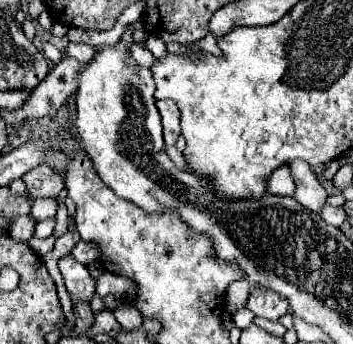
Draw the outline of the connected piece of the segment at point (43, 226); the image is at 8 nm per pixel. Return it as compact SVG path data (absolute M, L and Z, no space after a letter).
M50 218L50 220L42 220L42 222L36 224L34 236L36 236L36 238L48 238L48 236L52 234L52 230L54 230L54 218Z

